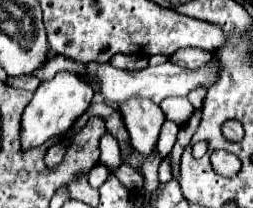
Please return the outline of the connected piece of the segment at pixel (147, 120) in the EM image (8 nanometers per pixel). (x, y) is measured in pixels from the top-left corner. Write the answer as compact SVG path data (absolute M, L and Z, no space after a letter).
M131 98L131 102L119 104L119 110L129 130L133 148L143 158L155 154L159 132L165 122L161 108L153 102L147 102L147 98Z

